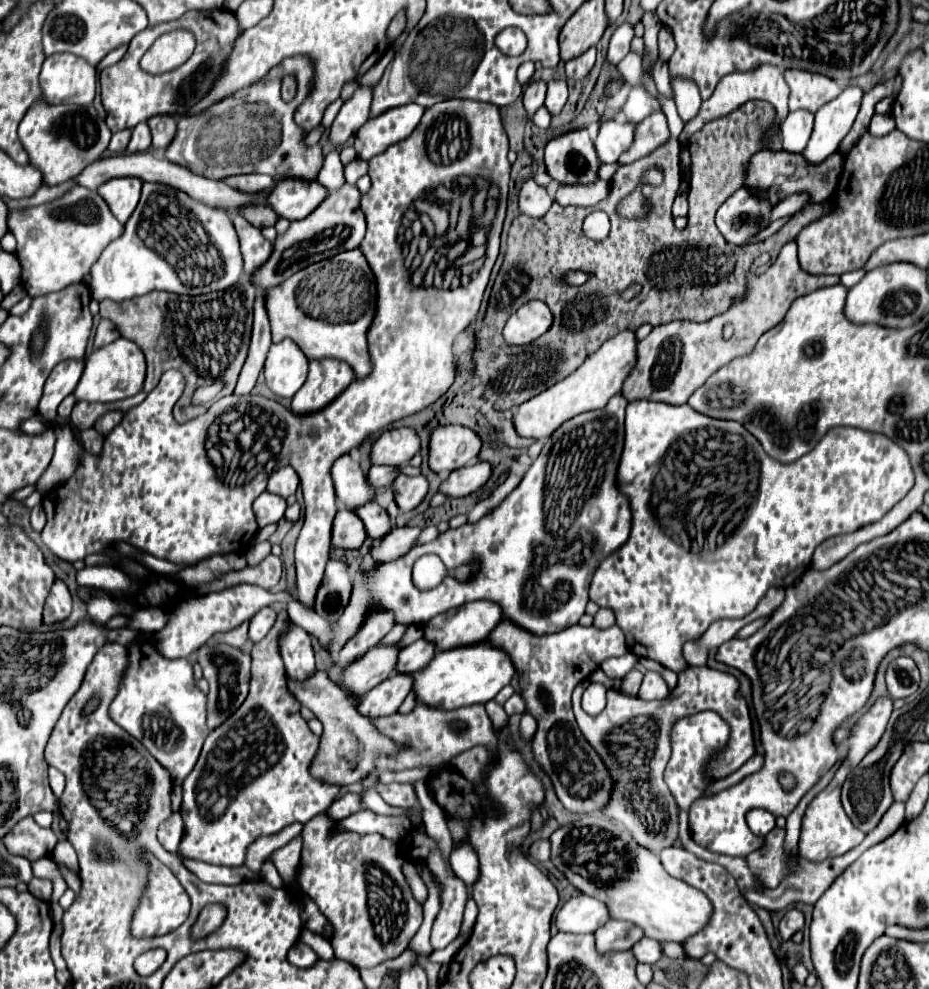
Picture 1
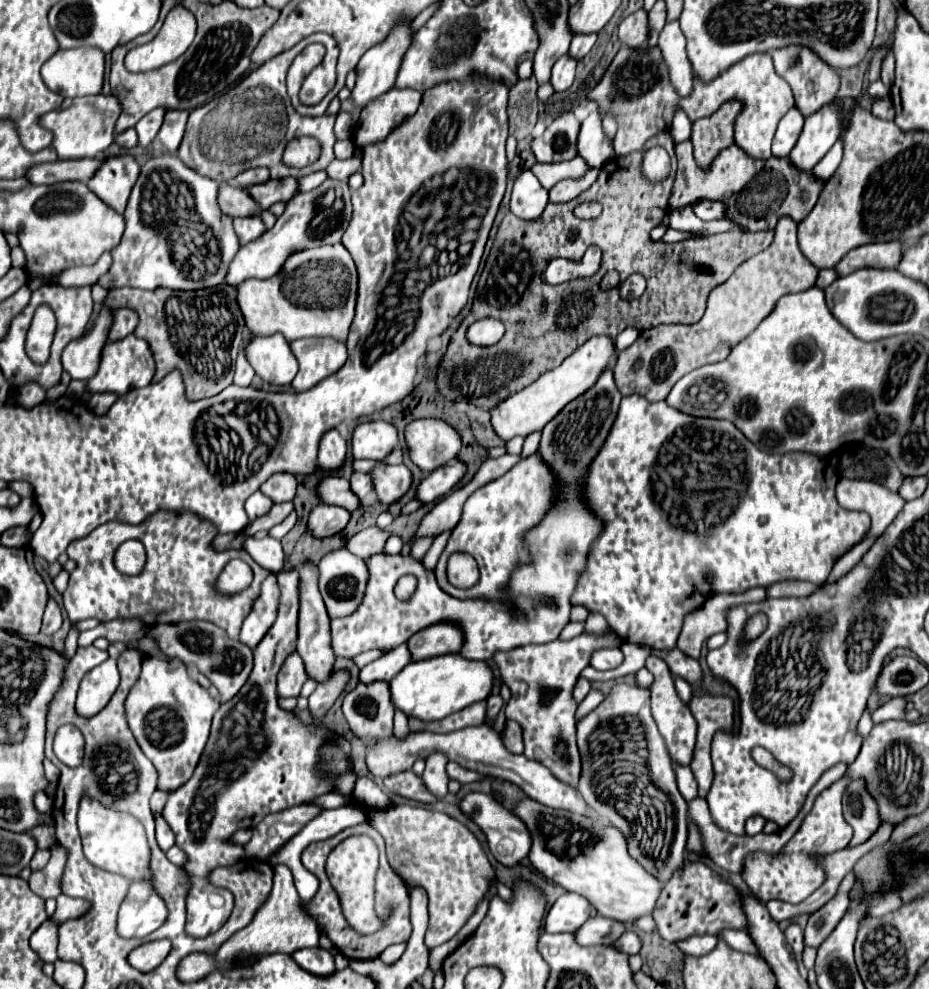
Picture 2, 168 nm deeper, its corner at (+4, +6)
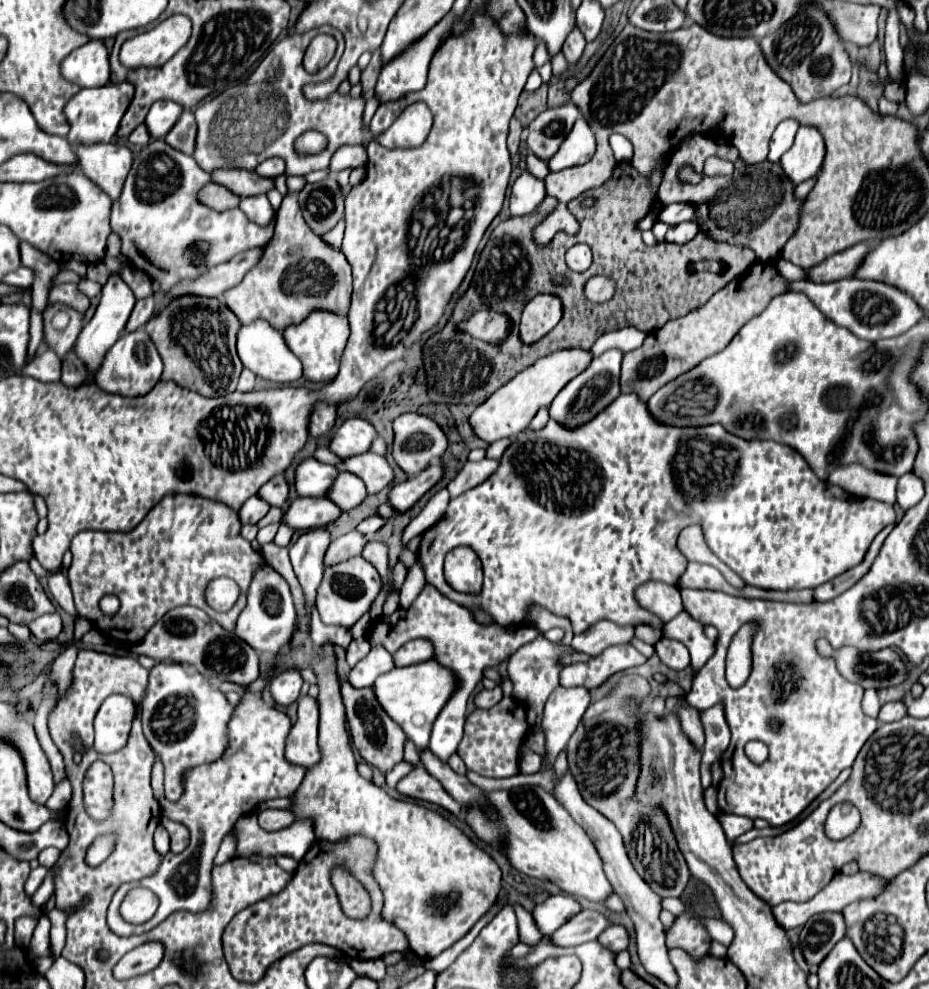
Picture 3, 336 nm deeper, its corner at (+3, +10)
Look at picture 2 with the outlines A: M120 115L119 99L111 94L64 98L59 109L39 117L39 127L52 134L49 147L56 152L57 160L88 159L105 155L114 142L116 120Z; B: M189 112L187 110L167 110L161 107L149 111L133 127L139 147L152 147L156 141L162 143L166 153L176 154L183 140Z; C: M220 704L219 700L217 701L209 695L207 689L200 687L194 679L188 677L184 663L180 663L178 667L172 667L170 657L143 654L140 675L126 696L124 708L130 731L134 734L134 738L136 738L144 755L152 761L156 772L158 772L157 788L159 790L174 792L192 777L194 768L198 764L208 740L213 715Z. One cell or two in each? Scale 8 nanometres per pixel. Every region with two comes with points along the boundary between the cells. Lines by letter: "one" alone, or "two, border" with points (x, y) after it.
A: one
B: two, border (166, 109), (162, 117), (162, 123), (155, 134), (155, 140)
C: one

